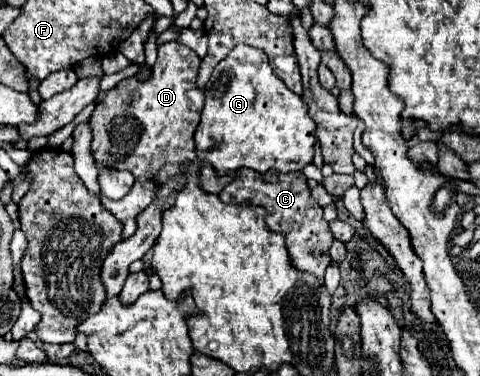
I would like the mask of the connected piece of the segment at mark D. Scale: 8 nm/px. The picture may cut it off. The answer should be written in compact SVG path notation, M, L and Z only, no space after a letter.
M167 42L159 46L159 56L153 66L153 76L149 82L141 82L135 76L121 80L115 88L111 88L103 100L95 104L95 110L91 114L89 126L91 126L91 154L97 164L97 168L111 168L111 170L129 170L135 178L153 178L159 168L167 162L187 162L197 160L195 156L195 142L193 132L199 124L201 110L203 110L203 92L197 90L197 70L201 60L197 54L179 44L179 42Z

